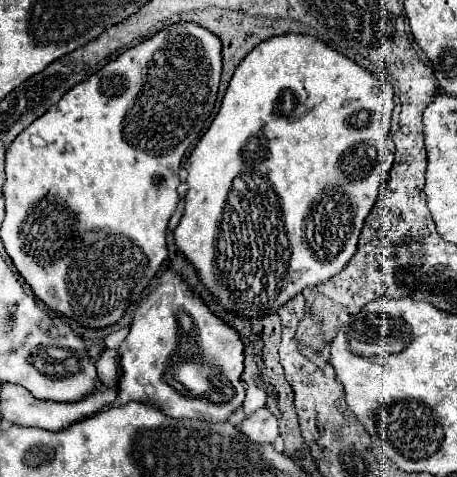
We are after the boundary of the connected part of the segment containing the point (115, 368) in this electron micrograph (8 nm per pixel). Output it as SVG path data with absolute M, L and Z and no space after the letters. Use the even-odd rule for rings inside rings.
M105 349L99 357L99 361L95 363L97 367L97 375L99 381L107 387L115 387L117 385L117 377L119 377L119 357L113 349Z

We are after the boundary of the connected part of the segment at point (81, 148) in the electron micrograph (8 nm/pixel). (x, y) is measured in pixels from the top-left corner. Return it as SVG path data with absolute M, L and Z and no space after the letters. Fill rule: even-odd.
M193 23L183 25L171 25L159 33L155 33L151 39L139 43L137 47L131 47L129 51L121 53L117 59L109 61L103 69L93 73L87 81L75 85L69 89L59 103L49 107L45 115L41 115L33 125L29 125L7 149L5 157L5 185L3 185L3 197L5 197L5 221L1 225L1 241L11 257L13 265L17 267L19 275L29 283L33 293L57 315L79 321L87 329L103 329L115 325L127 311L127 307L139 299L143 289L149 285L149 281L159 271L161 263L167 259L167 243L165 243L165 231L167 221L177 209L177 187L181 183L179 169L181 159L189 145L197 141L201 135L205 121L209 119L215 99L217 99L217 87L219 87L219 73L221 73L221 41L213 37L207 29L201 29Z

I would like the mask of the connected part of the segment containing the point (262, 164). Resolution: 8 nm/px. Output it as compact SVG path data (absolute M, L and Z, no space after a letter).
M287 35L287 37L271 37L271 41L263 41L253 49L235 69L235 75L229 81L229 87L225 91L223 103L215 119L211 121L209 129L201 137L201 141L191 151L185 169L187 169L187 197L185 197L185 211L183 217L173 231L175 245L179 253L191 263L191 267L197 271L199 281L205 285L205 289L211 293L211 297L223 307L231 309L235 315L257 319L265 317L269 313L277 313L281 305L299 295L305 287L317 287L331 277L335 277L353 257L357 249L357 239L363 227L363 221L371 207L377 201L377 193L381 183L387 179L389 169L393 167L393 155L395 145L391 141L389 123L391 123L391 111L393 111L393 89L389 83L383 83L381 79L373 77L367 69L359 67L345 55L333 51L331 47L325 47L321 41L305 35Z

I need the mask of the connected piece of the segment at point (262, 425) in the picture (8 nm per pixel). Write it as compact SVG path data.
M263 407L255 415L249 415L247 419L243 419L239 429L241 429L241 433L247 435L249 441L261 443L261 445L273 443L277 439L277 435L279 435L277 419L275 419L275 415L269 413L267 407Z

